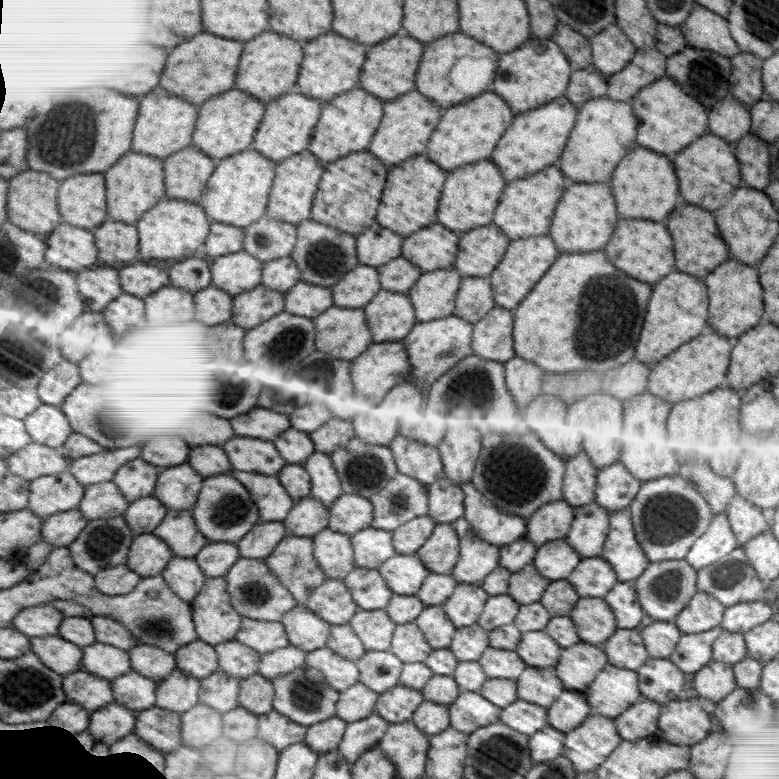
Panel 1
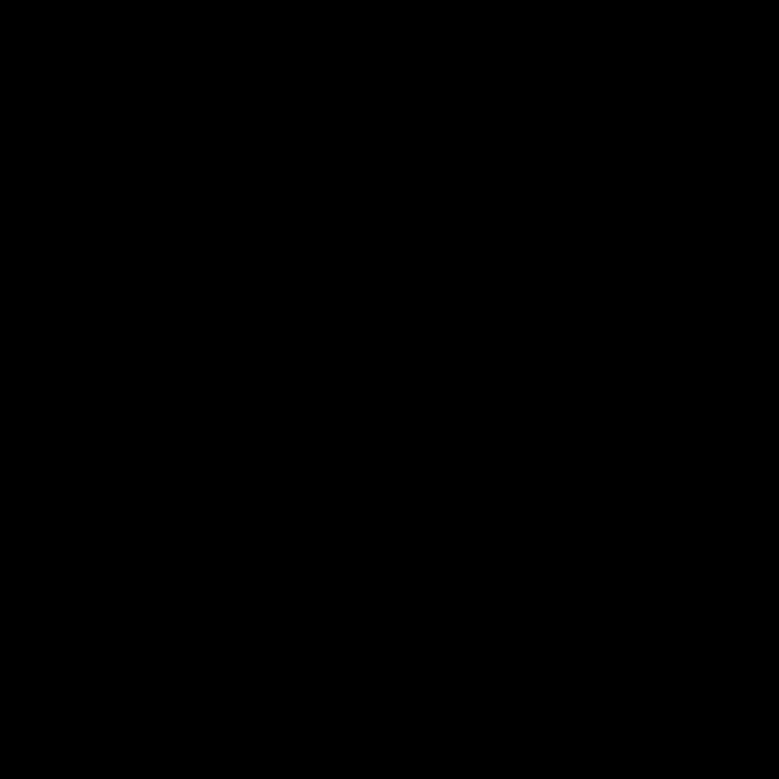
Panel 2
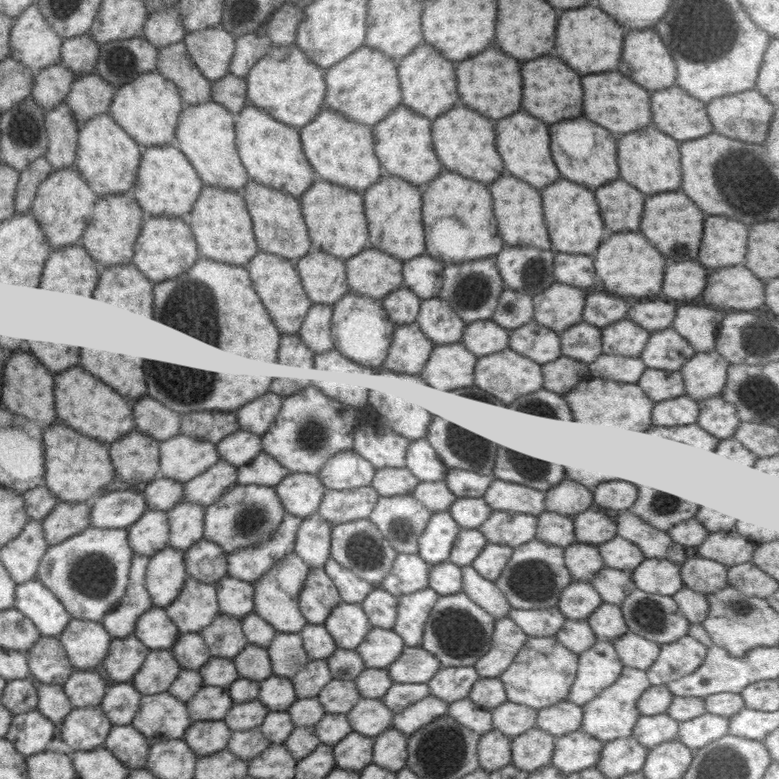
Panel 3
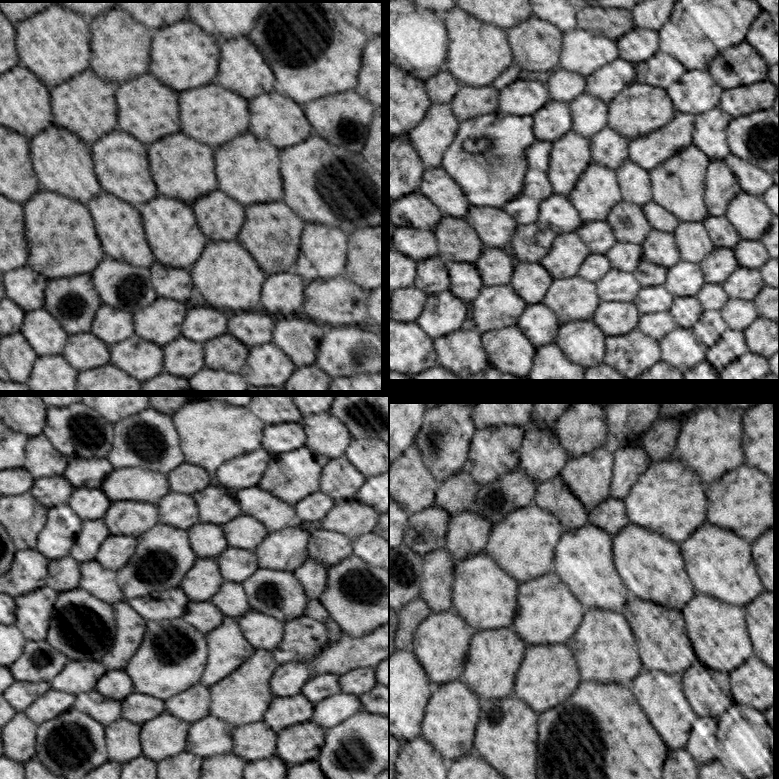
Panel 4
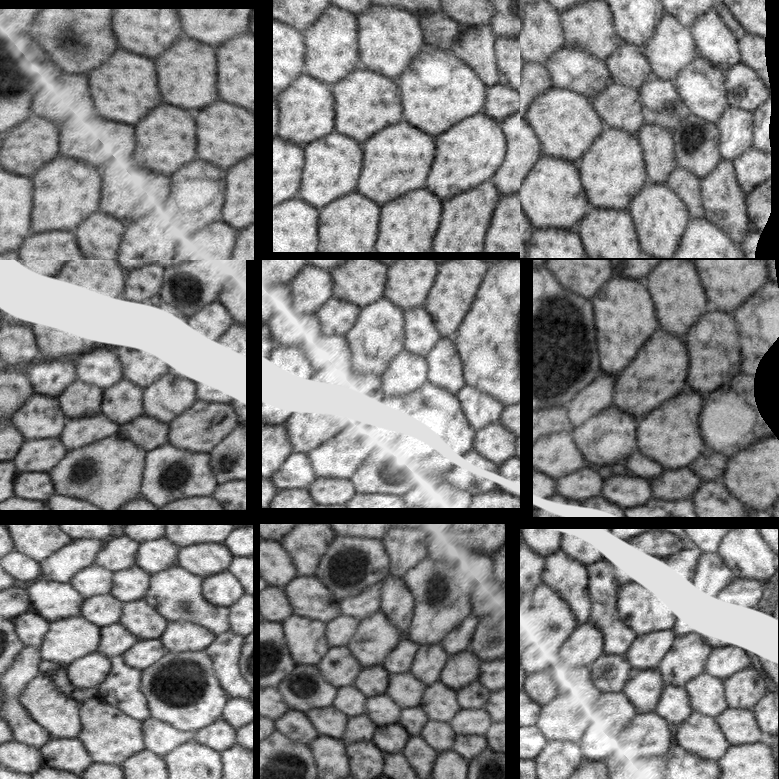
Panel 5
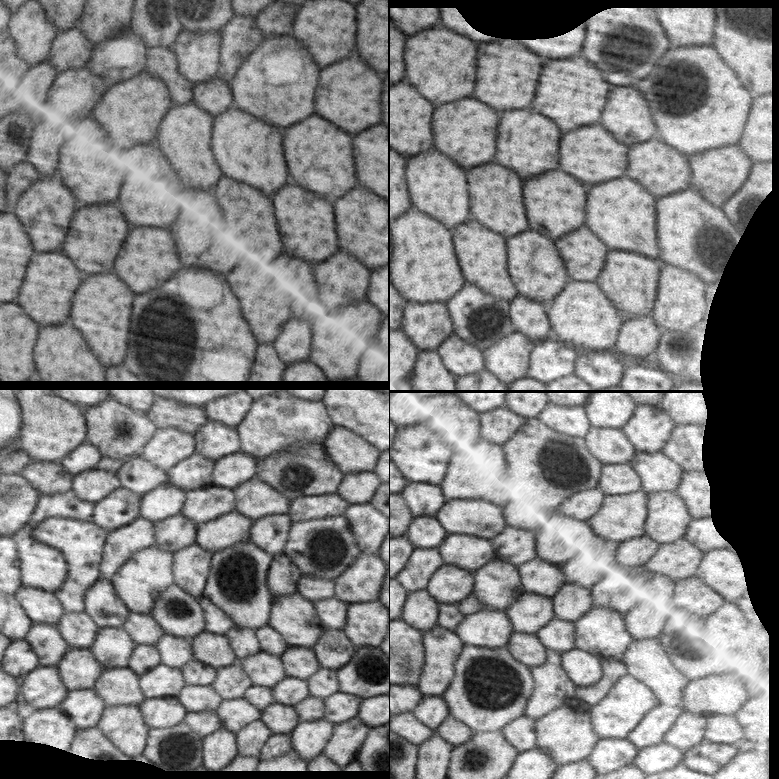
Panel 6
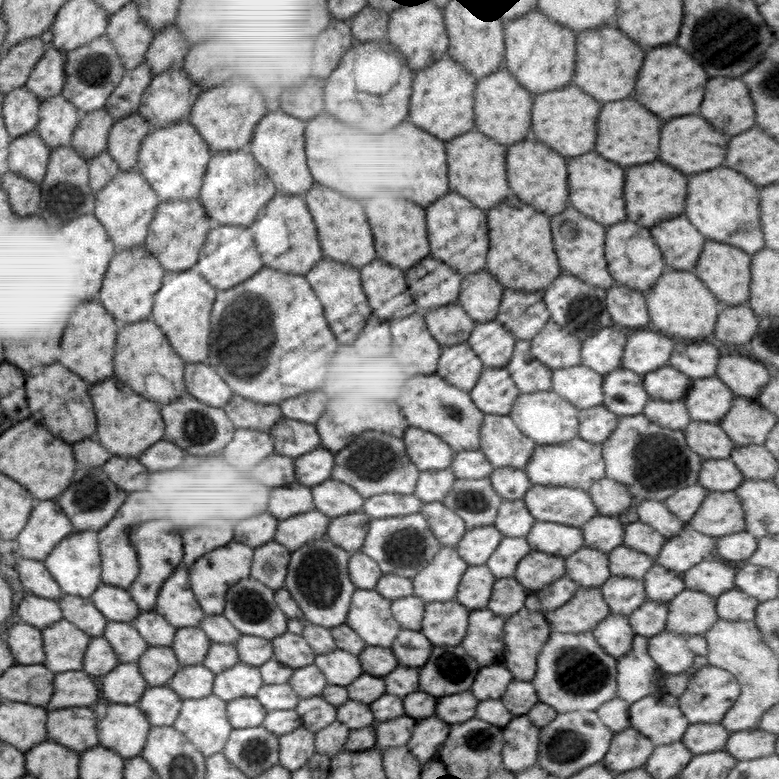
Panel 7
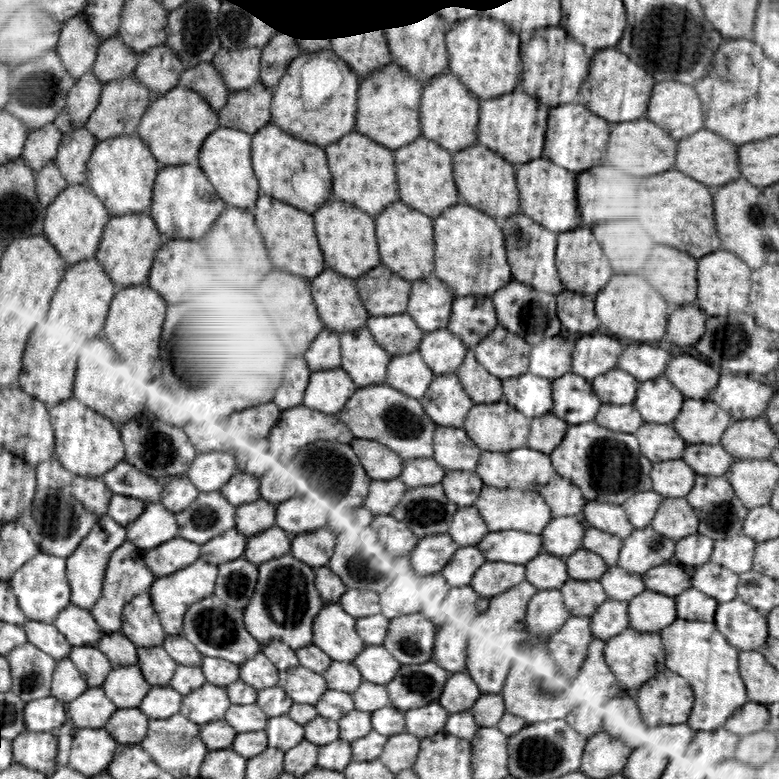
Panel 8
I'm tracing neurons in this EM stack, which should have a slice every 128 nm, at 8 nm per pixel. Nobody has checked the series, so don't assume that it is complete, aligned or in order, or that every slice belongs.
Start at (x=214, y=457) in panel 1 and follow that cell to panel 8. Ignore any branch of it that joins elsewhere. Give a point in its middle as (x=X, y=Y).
(x=564, y=536)

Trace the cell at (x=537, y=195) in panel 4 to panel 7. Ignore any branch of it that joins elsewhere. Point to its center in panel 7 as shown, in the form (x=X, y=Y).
(x=159, y=543)

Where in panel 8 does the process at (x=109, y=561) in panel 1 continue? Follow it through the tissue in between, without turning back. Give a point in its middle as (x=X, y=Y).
(x=648, y=612)

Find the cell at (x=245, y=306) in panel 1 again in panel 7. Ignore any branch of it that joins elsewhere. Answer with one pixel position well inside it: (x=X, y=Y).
(x=579, y=386)

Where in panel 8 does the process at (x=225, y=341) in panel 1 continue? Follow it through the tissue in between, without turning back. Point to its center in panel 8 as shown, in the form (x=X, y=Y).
(x=545, y=433)

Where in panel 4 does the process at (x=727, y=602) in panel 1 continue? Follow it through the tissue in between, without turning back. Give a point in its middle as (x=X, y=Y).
(x=412, y=211)

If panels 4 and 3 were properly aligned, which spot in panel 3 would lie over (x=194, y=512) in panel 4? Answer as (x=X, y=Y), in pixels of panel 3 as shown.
(x=571, y=529)

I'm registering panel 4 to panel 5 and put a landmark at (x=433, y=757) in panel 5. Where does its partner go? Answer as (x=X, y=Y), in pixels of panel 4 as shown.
(x=695, y=330)

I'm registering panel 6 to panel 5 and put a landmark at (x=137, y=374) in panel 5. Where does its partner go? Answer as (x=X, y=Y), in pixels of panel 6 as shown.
(x=516, y=372)

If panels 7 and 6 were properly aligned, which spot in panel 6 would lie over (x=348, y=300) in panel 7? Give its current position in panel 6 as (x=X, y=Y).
(x=270, y=296)

